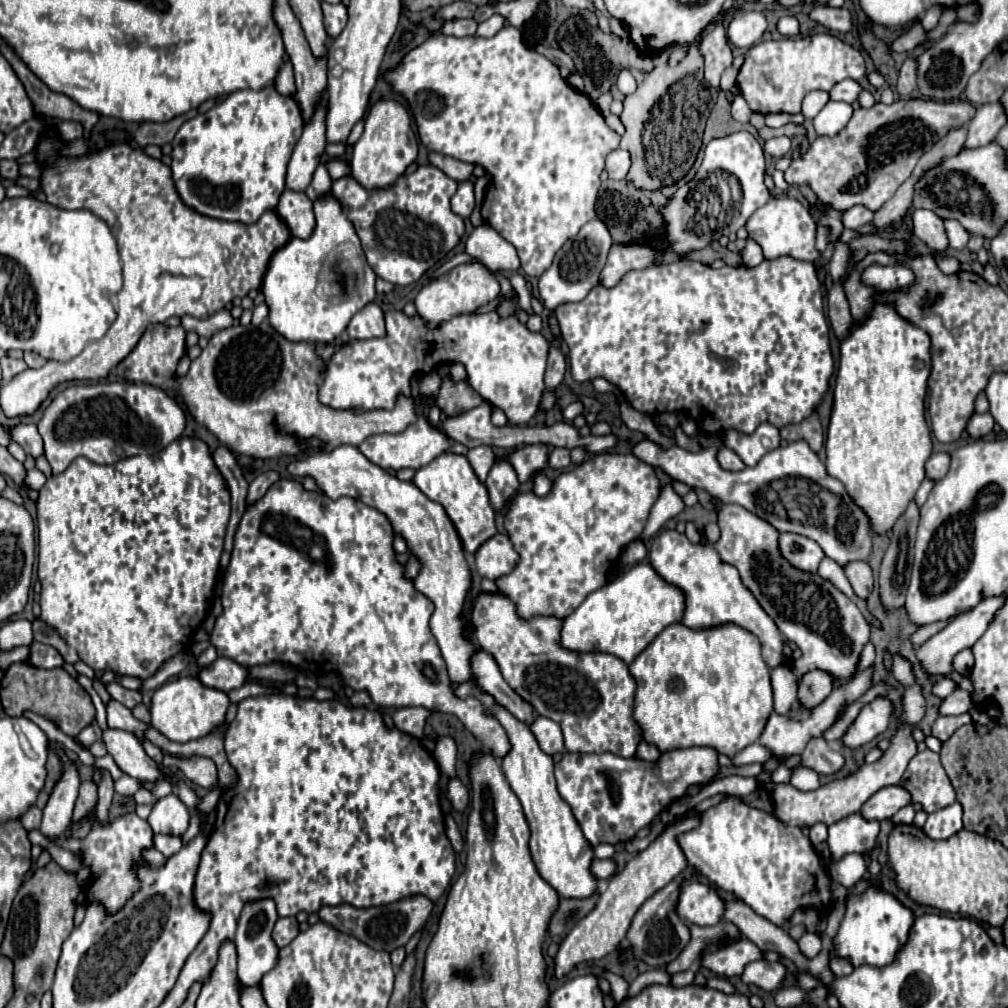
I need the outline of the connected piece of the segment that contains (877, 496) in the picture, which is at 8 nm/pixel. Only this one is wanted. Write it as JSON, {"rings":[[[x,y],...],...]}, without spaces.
{"rings":[[[876,304],[872,316],[864,324],[854,326],[850,336],[846,340],[842,340],[840,366],[838,366],[836,386],[834,386],[834,406],[832,406],[832,416],[830,416],[828,436],[826,436],[826,472],[832,478],[840,480],[846,486],[846,492],[850,494],[850,498],[854,498],[854,502],[858,502],[858,506],[862,506],[862,510],[866,510],[866,516],[870,518],[870,532],[874,536],[884,534],[894,528],[894,522],[904,514],[906,506],[914,500],[914,494],[916,494],[920,482],[924,480],[924,464],[932,454],[932,436],[930,436],[930,428],[924,418],[924,398],[926,398],[928,376],[930,376],[930,338],[922,328],[916,328],[914,324],[904,320],[894,310],[892,304]]]}

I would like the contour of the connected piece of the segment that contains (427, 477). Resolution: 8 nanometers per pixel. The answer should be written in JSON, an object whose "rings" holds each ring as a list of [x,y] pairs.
{"rings":[[[444,452],[436,460],[432,460],[428,466],[420,468],[414,476],[414,482],[420,490],[424,490],[424,494],[430,500],[444,506],[444,510],[450,516],[450,520],[454,522],[454,526],[462,538],[464,550],[468,554],[474,554],[482,542],[486,542],[488,538],[492,538],[496,534],[494,510],[490,506],[486,486],[476,478],[466,456]]]}

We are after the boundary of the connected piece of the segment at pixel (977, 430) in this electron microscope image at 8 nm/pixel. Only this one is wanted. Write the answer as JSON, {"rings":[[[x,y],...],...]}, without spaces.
{"rings":[[[972,414],[966,430],[972,438],[980,438],[980,436],[992,432],[992,428],[994,428],[994,418],[990,414]]]}

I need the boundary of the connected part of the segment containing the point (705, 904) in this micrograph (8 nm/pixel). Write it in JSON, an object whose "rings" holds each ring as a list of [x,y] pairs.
{"rings":[[[688,880],[682,884],[676,912],[686,922],[698,926],[714,926],[722,920],[724,908],[726,902],[722,900],[722,896],[714,886],[696,880]]]}

